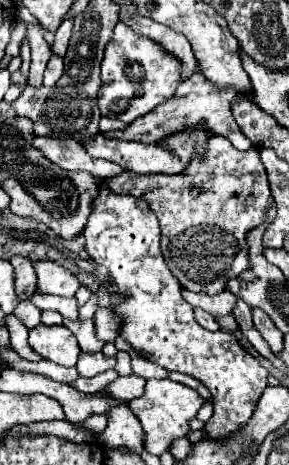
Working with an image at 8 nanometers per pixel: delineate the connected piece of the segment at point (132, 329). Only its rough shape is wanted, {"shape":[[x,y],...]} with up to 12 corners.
{"shape":[[100,182],[86,250],[120,334],[212,392],[210,440],[254,412],[268,372],[194,320],[146,200]]}

